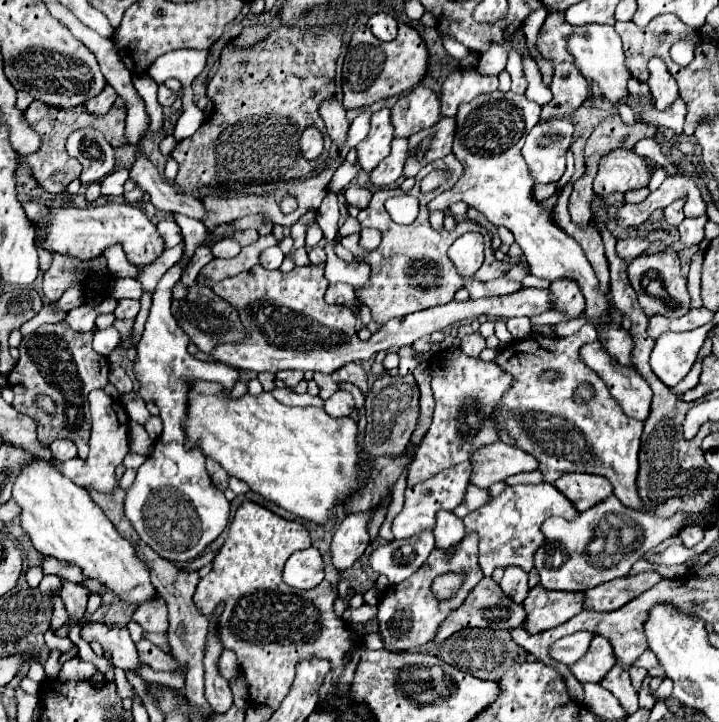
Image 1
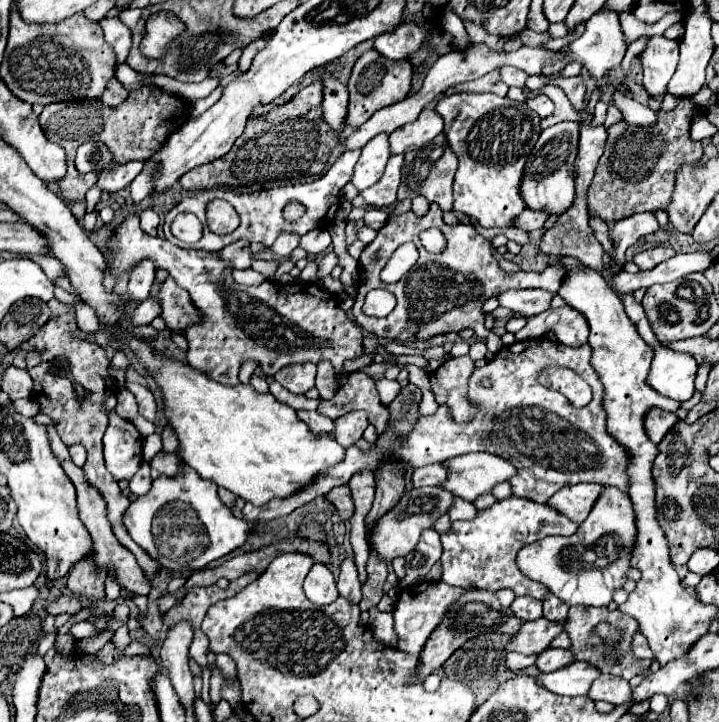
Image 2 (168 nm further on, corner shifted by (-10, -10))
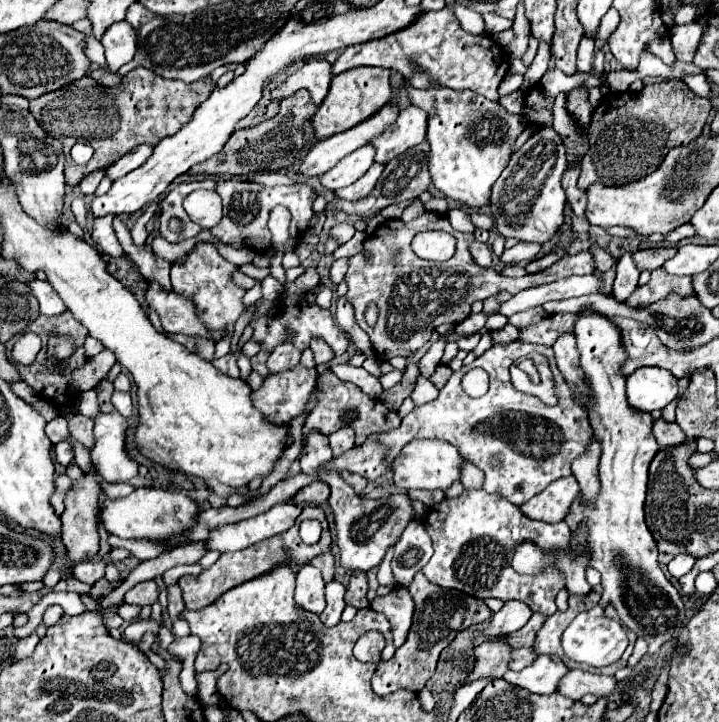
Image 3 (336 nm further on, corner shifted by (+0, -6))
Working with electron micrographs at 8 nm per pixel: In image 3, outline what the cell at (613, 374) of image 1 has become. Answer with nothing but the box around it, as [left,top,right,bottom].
[653,418,687,448]

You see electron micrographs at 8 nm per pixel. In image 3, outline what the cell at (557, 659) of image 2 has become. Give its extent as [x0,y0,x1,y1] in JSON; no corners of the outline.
[509,648,537,670]

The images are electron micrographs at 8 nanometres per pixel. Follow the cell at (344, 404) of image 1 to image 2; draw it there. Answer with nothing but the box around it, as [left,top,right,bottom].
[335,410,367,448]

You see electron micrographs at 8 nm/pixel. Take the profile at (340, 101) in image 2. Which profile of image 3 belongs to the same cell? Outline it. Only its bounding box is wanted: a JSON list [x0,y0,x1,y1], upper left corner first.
[271,58,331,104]

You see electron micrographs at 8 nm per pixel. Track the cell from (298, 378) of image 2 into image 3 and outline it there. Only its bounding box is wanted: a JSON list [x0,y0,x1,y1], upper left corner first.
[267,342,301,372]

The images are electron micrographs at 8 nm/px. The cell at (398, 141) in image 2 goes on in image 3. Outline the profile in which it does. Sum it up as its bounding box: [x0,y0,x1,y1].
[371,106,425,164]

